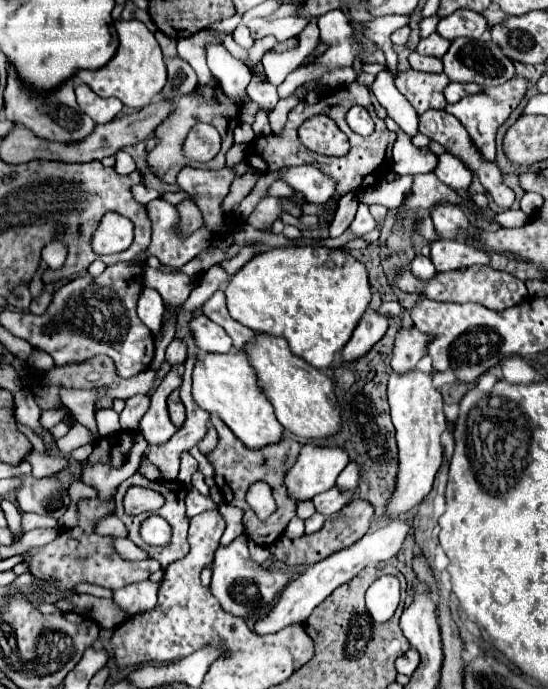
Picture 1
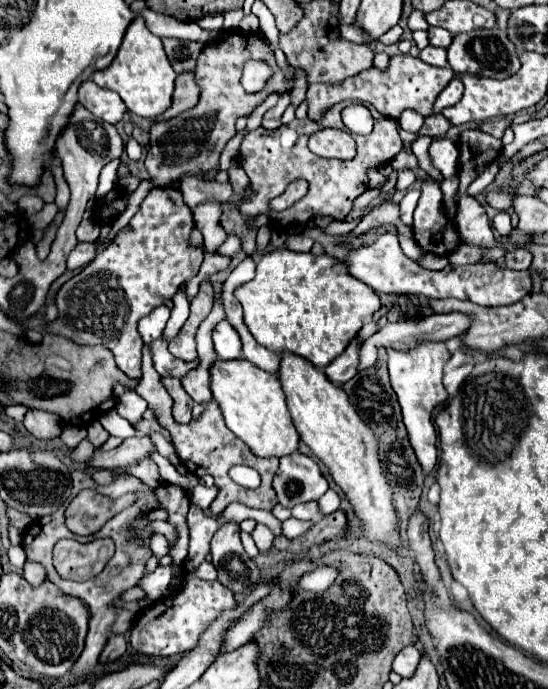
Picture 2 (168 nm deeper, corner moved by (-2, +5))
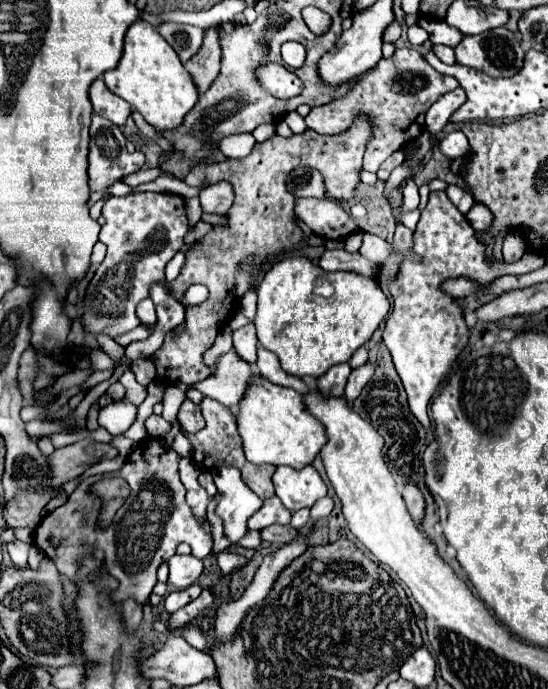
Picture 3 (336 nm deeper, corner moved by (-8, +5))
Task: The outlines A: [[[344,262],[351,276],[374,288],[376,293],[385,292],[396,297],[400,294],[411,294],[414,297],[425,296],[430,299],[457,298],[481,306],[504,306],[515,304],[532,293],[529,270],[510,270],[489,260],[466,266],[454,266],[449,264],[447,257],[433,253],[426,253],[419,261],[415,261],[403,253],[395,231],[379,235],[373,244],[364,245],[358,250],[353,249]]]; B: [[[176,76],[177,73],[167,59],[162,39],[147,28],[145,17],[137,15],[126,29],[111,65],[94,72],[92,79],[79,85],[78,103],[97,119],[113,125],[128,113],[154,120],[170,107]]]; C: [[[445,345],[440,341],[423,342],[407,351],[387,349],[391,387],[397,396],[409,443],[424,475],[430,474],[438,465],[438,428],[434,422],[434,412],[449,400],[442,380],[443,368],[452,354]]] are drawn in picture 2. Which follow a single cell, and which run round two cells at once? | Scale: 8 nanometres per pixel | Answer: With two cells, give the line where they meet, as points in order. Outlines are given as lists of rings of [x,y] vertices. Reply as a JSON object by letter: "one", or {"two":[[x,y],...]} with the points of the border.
{"A":{"two":[[417,263],[428,269],[441,269],[448,264]]},"B":{"two":[[92,78],[98,86],[114,91],[120,97],[128,112]]},"C":"one"}

